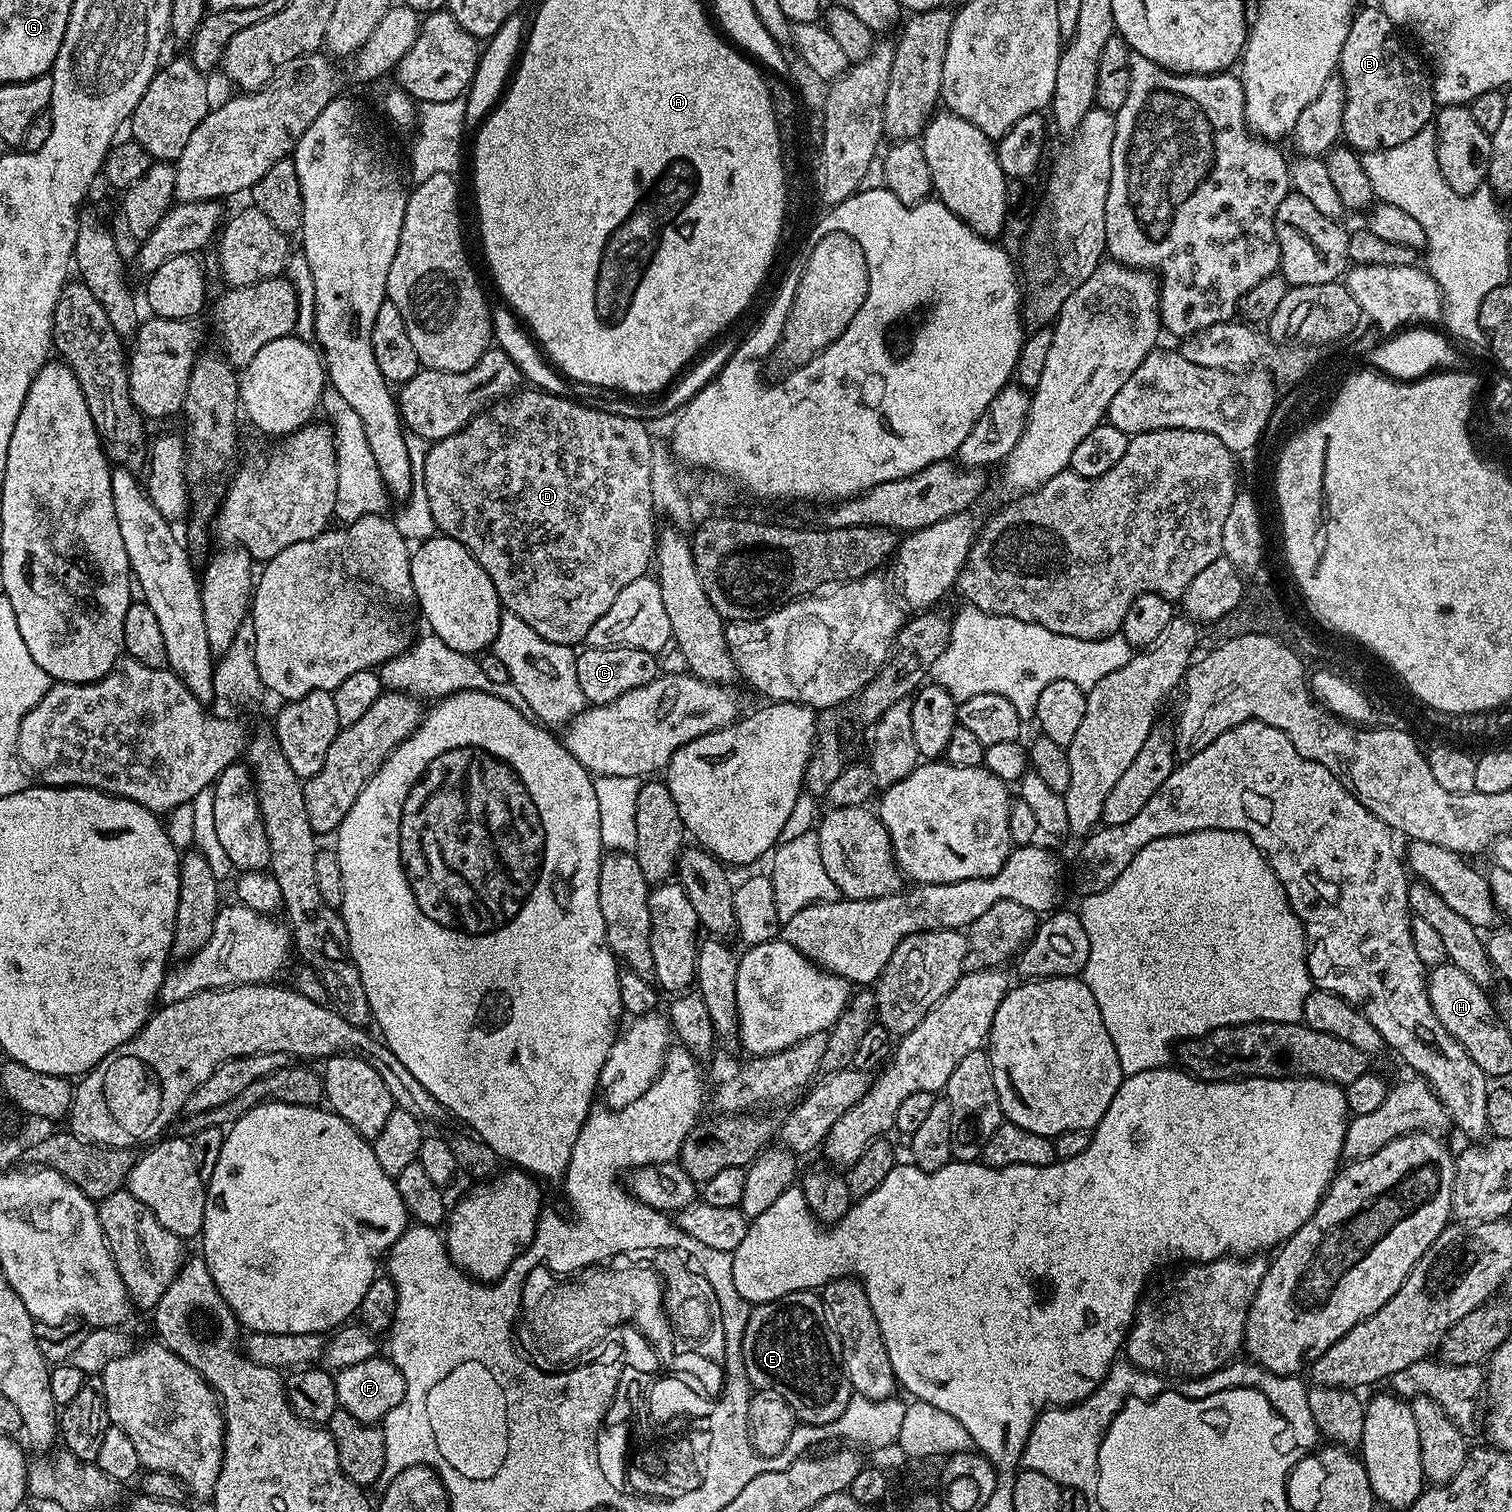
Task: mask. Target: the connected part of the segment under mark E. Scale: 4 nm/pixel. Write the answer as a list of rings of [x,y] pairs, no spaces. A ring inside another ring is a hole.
[[[815,1291],[791,1292],[774,1302],[755,1305],[742,1338],[742,1358],[746,1378],[750,1378],[753,1389],[757,1392],[773,1392],[778,1394],[778,1398],[786,1398],[801,1425],[832,1424],[844,1413],[853,1398],[852,1384],[844,1373],[840,1335],[829,1322],[823,1299]]]

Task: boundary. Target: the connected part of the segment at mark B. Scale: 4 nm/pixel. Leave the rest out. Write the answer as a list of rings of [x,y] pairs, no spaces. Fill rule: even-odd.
[[[1361,7],[1352,17],[1350,34],[1346,34],[1346,42],[1342,46],[1338,65],[1338,76],[1344,81],[1345,88],[1342,140],[1360,154],[1410,142],[1418,130],[1433,123],[1438,108],[1432,97],[1429,69],[1415,51],[1412,53],[1404,48],[1399,35],[1396,25],[1386,18],[1380,7]]]

